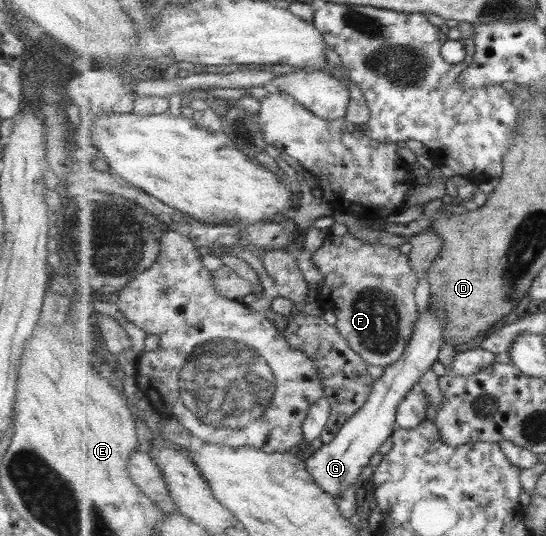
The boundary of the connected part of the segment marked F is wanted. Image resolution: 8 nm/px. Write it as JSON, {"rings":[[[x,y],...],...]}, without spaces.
{"rings":[[[328,233],[325,244],[312,254],[311,261],[324,276],[325,284],[319,292],[318,302],[323,309],[334,311],[337,318],[335,325],[350,347],[371,365],[386,368],[398,362],[414,336],[414,328],[420,317],[415,288],[421,276],[414,271],[408,255],[388,245],[361,241],[350,233],[342,236]]]}

